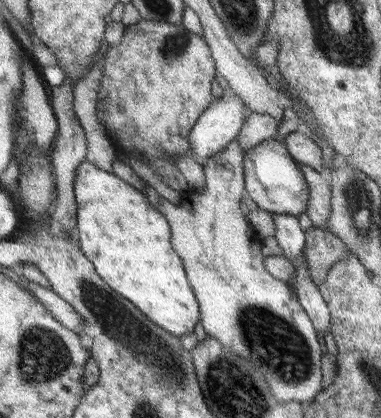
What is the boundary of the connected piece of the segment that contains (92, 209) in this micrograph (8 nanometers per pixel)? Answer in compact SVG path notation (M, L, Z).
M87 159L77 167L73 188L76 200L77 244L82 253L94 264L98 275L110 285L111 289L141 309L163 330L167 330L173 336L193 333L201 320L201 310L198 298L195 297L186 276L185 265L174 251L171 229L166 217L155 209L143 192L139 192L134 185L127 184L127 181L113 172L101 170Z

